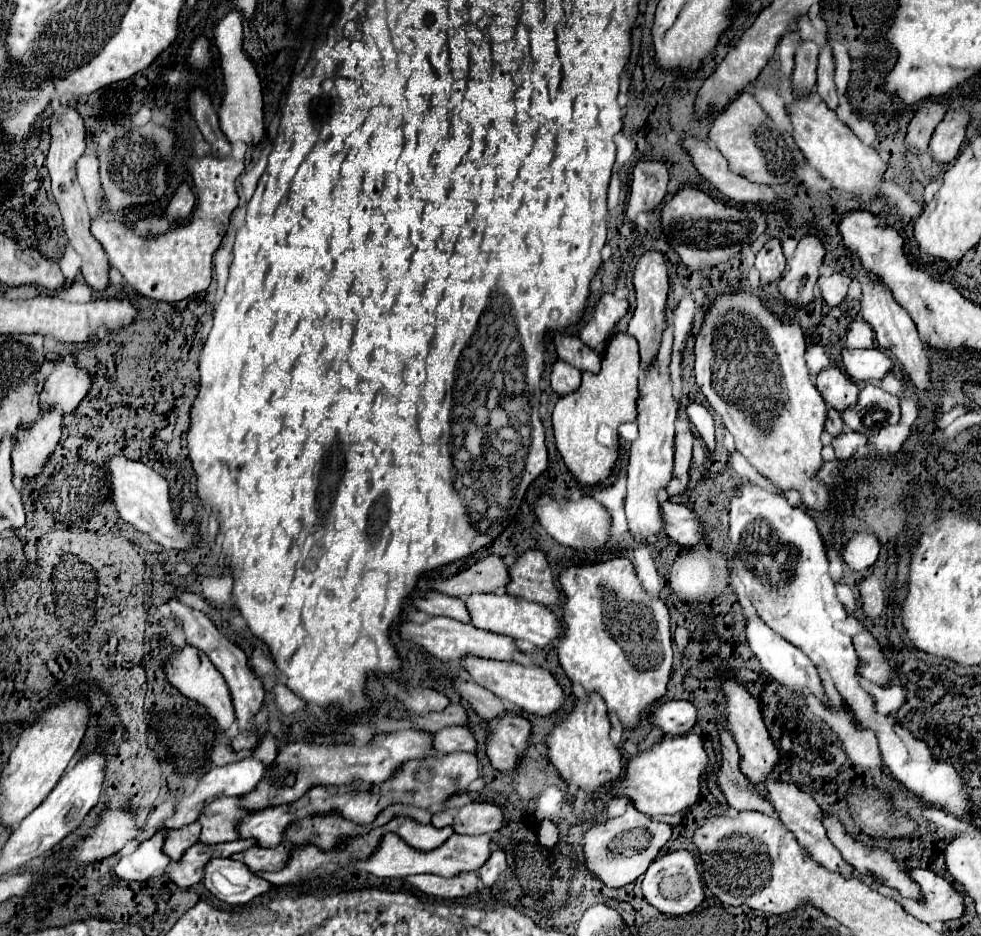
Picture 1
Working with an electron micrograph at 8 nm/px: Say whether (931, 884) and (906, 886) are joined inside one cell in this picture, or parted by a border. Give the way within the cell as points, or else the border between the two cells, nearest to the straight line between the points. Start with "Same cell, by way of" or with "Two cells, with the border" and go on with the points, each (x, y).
Two cells, with the border (877, 884), (883, 884), (888, 888), (896, 890), (904, 900), (915, 900), (922, 903), (924, 902), (923, 894), (919, 885), (908, 874), (908, 869)

